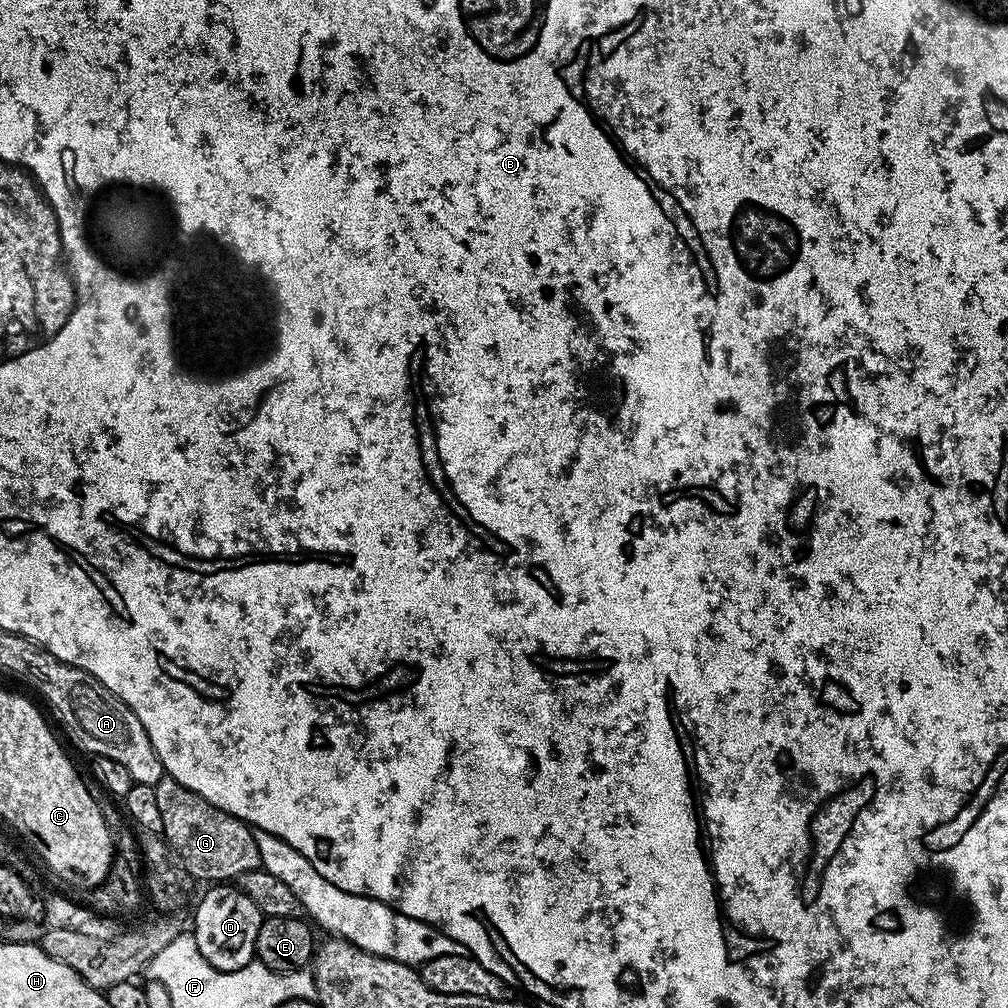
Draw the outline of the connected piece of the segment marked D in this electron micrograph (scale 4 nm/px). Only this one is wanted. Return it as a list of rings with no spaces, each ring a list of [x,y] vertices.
[[[220,882],[212,888],[196,904],[196,929],[194,935],[198,942],[198,950],[210,966],[220,972],[233,972],[242,966],[253,963],[258,942],[258,930],[264,917],[258,906],[246,898],[239,887],[228,882]]]

